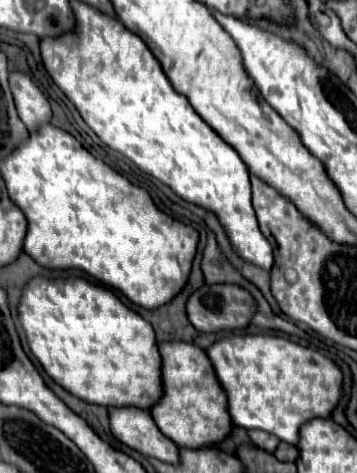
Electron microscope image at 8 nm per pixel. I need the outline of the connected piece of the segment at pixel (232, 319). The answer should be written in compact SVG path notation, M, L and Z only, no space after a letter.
M214 284L208 288L202 286L200 290L196 290L186 304L186 312L188 318L192 322L192 326L200 332L220 332L220 330L238 330L238 328L246 328L256 312L256 300L254 296L244 290L242 286L236 284Z

